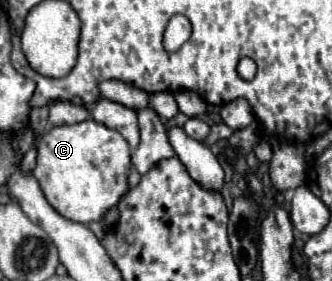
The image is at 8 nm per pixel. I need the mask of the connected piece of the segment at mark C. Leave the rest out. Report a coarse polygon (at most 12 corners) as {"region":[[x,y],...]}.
{"region":[[85,119],[37,143],[55,211],[101,221],[127,191],[129,143]]}

